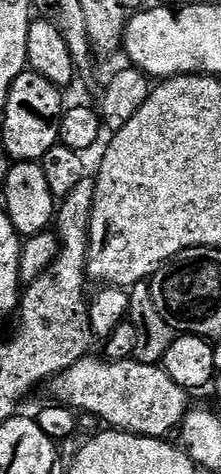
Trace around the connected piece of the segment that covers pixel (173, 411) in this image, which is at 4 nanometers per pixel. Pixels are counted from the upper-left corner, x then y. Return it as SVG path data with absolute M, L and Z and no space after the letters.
M93 357L80 358L71 368L52 379L53 394L57 397L54 399L60 405L82 415L90 414L106 422L106 427L144 438L164 439L180 427L190 405L190 395L167 376L164 368L136 360L111 362Z

